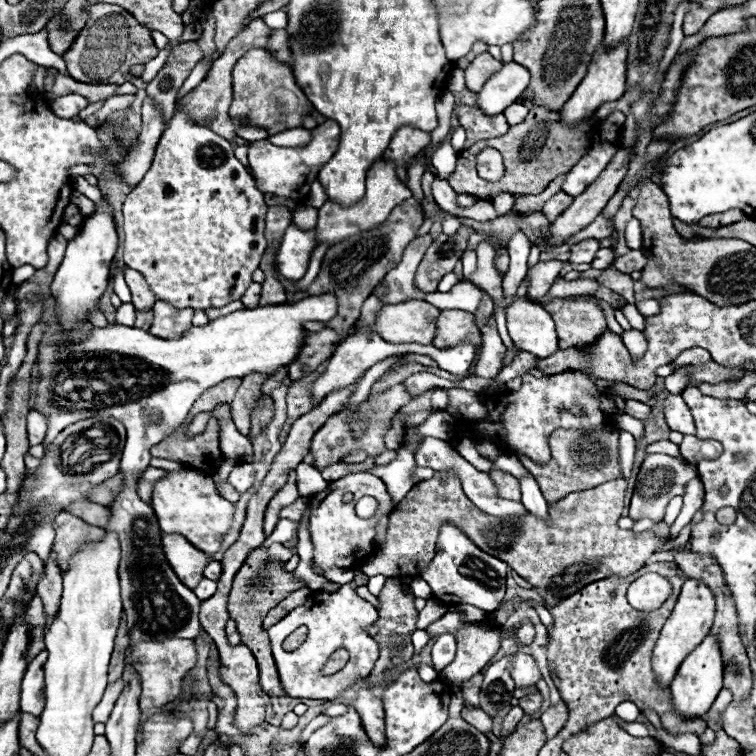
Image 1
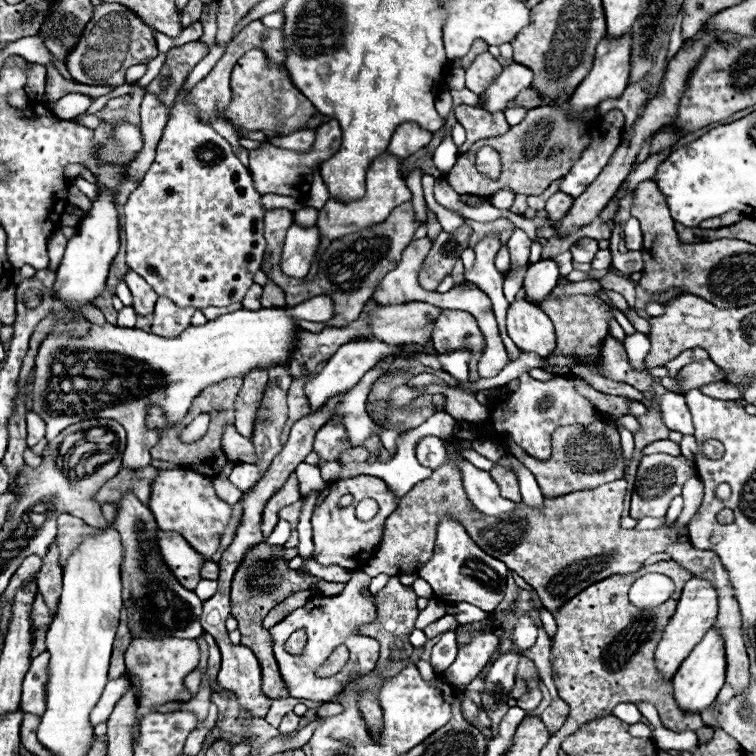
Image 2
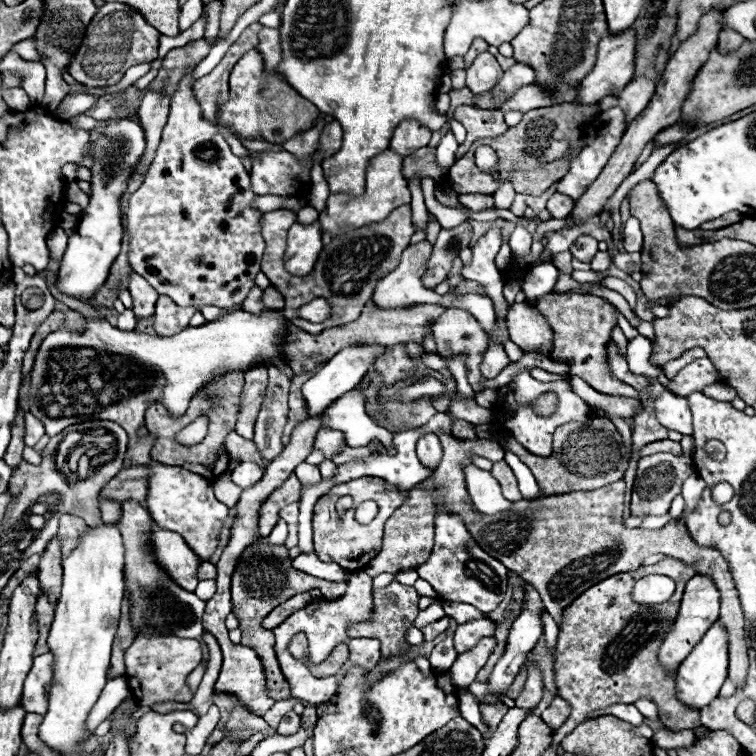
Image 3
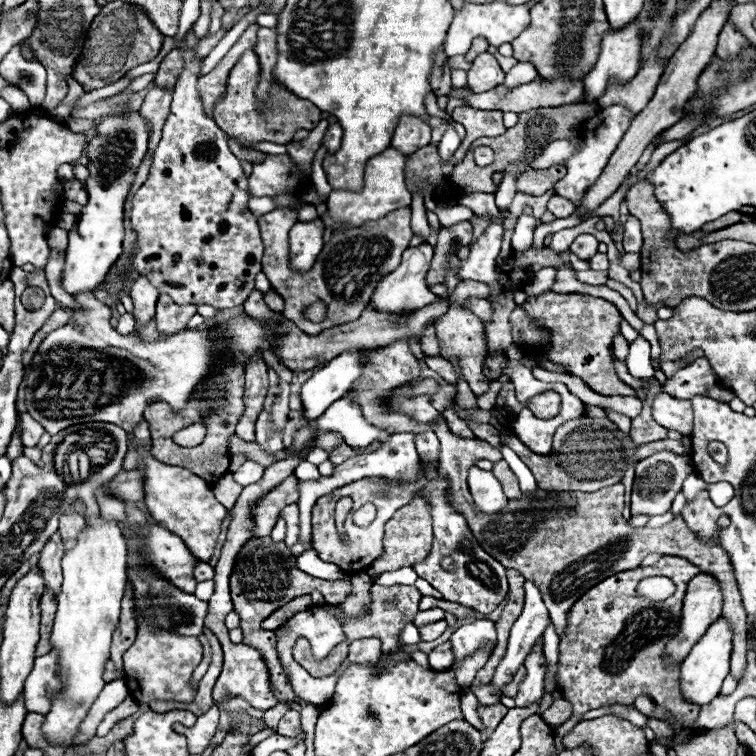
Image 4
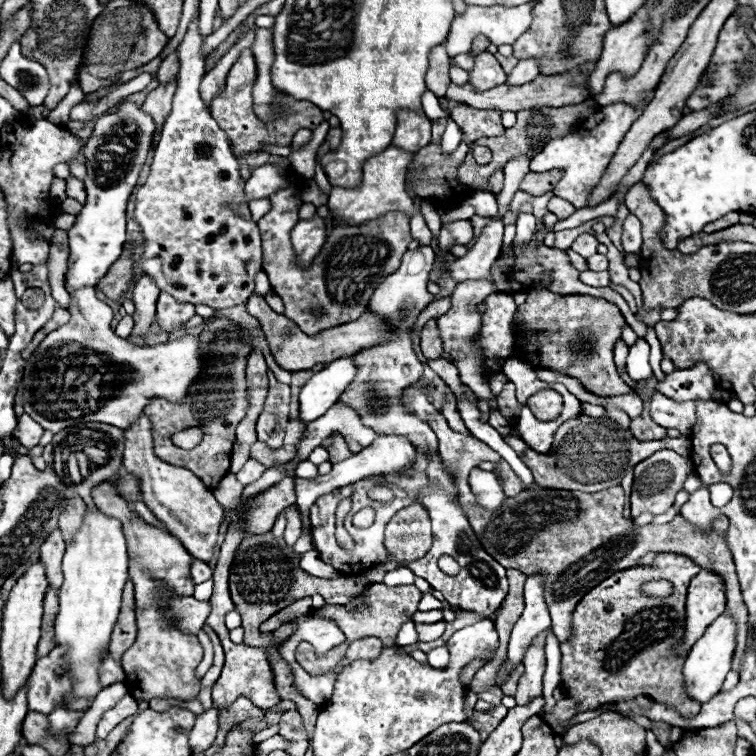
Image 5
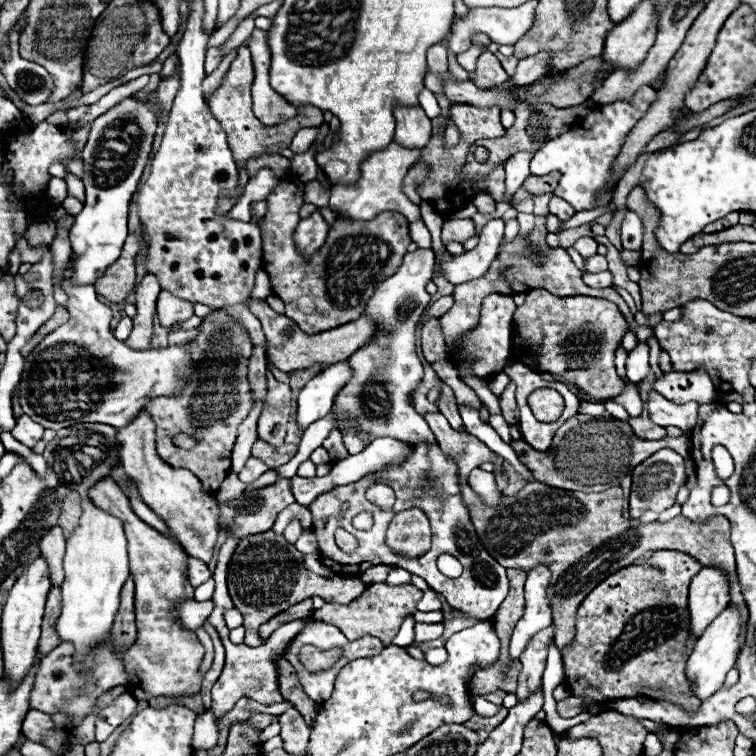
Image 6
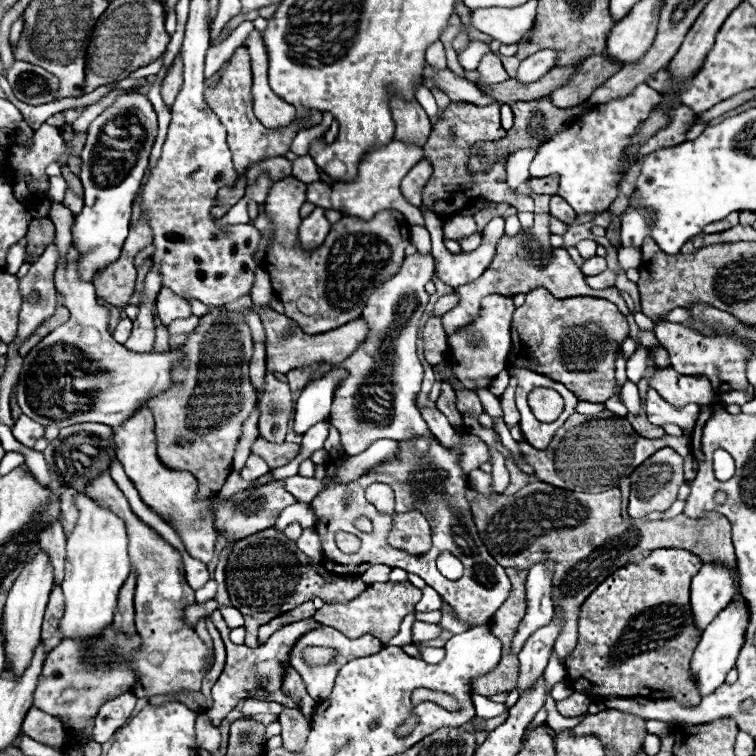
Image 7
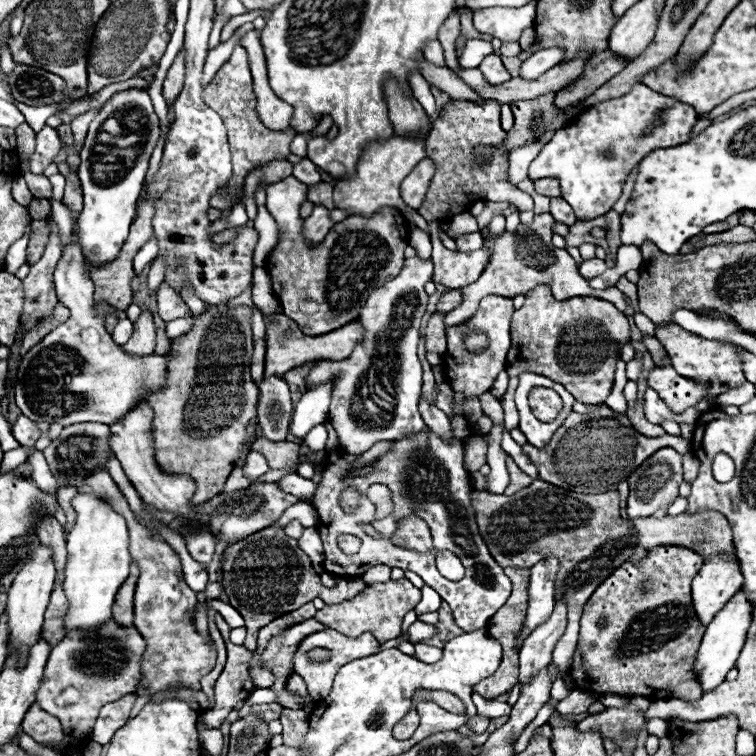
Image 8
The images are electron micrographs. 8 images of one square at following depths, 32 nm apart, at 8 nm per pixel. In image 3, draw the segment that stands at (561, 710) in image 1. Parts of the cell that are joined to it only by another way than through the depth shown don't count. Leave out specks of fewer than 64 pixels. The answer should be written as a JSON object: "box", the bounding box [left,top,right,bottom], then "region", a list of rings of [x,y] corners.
{"box":[542,698,570,732],"region":[[[554,698],[552,704],[542,712],[542,720],[552,728],[552,732],[560,728],[560,724],[564,724],[568,716],[570,716],[570,704],[562,698]]]}

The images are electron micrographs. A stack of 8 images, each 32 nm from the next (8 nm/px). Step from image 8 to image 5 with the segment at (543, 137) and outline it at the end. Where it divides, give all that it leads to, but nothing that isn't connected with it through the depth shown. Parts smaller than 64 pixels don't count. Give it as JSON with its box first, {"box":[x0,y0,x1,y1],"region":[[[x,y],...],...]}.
{"box":[498,154,530,206],"region":[[[520,154],[520,156],[512,158],[512,160],[504,166],[506,178],[504,178],[504,188],[502,188],[500,196],[498,196],[498,204],[500,204],[500,206],[508,206],[508,204],[512,202],[512,196],[514,196],[514,192],[518,190],[522,178],[530,172],[530,170],[528,170],[528,162],[530,162],[528,156],[526,156],[526,154]]]}

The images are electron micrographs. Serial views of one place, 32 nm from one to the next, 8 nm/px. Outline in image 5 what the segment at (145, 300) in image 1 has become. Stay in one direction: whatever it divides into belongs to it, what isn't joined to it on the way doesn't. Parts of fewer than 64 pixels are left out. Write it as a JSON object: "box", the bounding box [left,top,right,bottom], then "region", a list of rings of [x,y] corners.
{"box":[130,276,160,346],"region":[[[142,276],[140,282],[132,286],[132,298],[136,304],[134,312],[134,330],[130,334],[132,344],[144,346],[146,344],[146,334],[150,332],[150,324],[156,316],[156,300],[158,300],[160,288],[150,276]]]}

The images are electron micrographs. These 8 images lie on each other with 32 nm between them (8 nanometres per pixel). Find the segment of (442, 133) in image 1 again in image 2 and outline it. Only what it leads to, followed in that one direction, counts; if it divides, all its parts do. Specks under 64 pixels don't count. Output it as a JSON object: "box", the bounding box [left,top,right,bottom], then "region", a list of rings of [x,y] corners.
{"box":[436,92,452,118],"region":[[[442,92],[442,94],[438,96],[438,100],[436,100],[436,110],[438,110],[438,114],[440,114],[442,118],[448,118],[450,108],[452,108],[452,98],[450,98],[448,92]]]}

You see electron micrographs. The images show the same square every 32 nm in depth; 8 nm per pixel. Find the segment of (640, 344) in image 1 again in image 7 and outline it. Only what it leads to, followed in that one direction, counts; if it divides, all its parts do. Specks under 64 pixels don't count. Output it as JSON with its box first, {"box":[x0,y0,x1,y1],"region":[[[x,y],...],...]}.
{"box":[626,348,648,382],"region":[[[642,348],[642,350],[634,352],[634,356],[628,360],[628,366],[626,366],[628,380],[638,382],[644,376],[644,372],[646,372],[646,356],[648,356],[648,348]]]}

